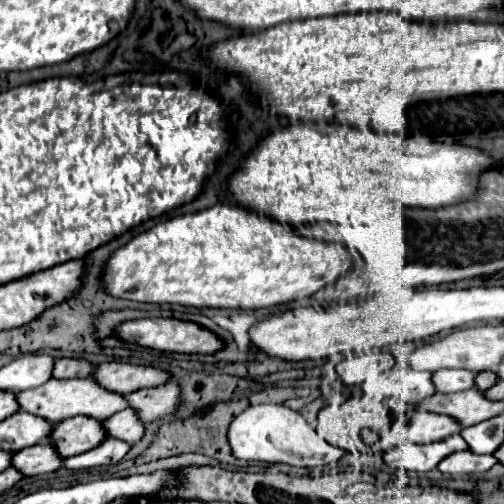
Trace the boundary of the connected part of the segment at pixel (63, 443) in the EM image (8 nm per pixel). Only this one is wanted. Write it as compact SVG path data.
M70 417L56 423L50 431L50 445L62 459L94 449L104 439L100 421L92 421L90 417Z

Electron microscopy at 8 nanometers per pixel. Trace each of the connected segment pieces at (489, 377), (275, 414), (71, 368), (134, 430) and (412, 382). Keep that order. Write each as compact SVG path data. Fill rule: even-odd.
M482 371L482 373L478 373L478 375L474 377L474 383L476 383L476 387L478 387L480 391L490 389L496 381L498 381L498 377L496 377L492 371Z
M252 405L228 425L228 443L238 461L286 463L292 467L328 465L342 457L342 451L324 443L298 411L284 405Z
M58 359L54 363L52 377L56 379L76 379L76 377L90 377L92 365L82 359Z
M124 409L124 411L114 413L112 417L104 419L102 429L106 431L108 437L120 439L126 443L136 443L144 435L144 423L138 421L138 417L130 409Z
M390 369L384 379L384 389L388 395L402 399L406 403L420 403L424 397L434 393L432 375L414 369Z

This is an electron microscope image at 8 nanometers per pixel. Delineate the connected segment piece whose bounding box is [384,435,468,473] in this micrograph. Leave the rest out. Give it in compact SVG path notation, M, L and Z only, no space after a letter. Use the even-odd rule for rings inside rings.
M450 435L442 441L436 441L436 443L428 443L428 445L416 445L416 443L402 443L398 447L392 447L384 461L390 465L390 467L402 467L402 469L408 469L408 471L418 471L418 473L424 473L424 471L430 471L434 469L444 457L460 451L460 449L466 449L466 441L460 437L460 435Z

